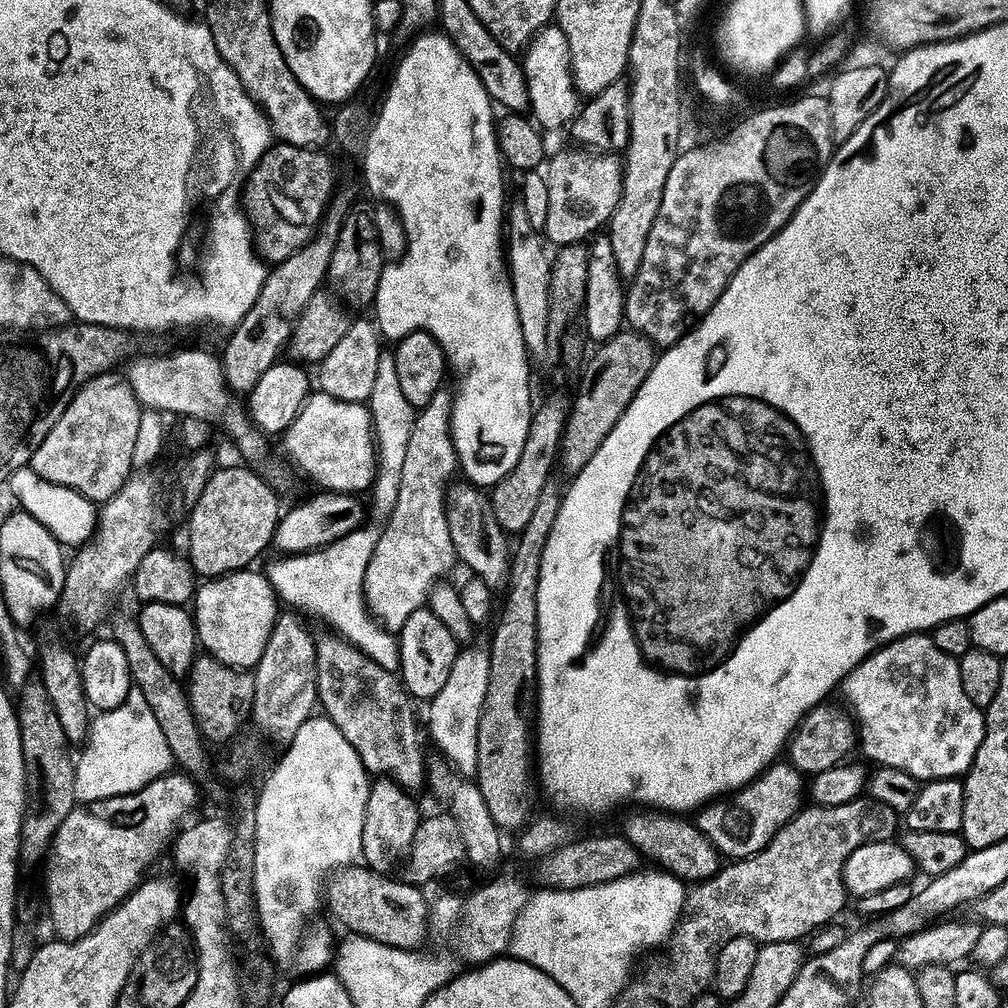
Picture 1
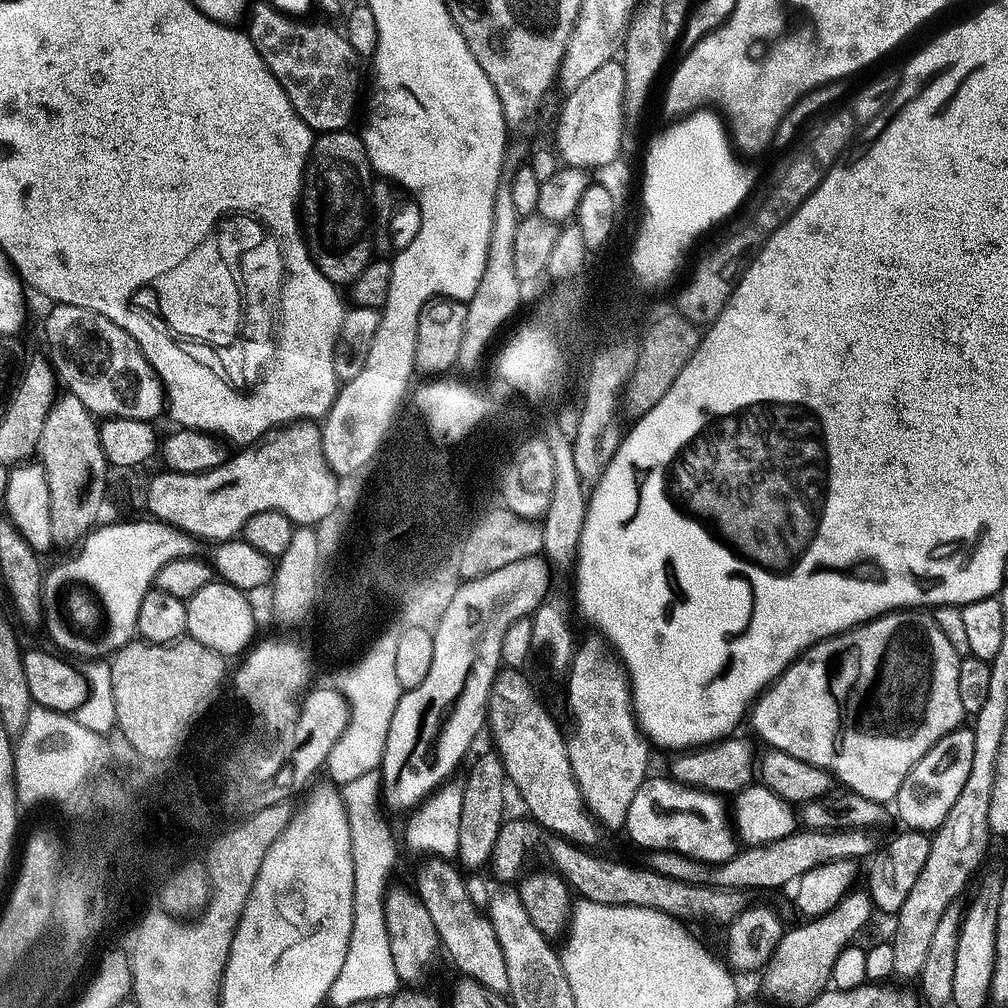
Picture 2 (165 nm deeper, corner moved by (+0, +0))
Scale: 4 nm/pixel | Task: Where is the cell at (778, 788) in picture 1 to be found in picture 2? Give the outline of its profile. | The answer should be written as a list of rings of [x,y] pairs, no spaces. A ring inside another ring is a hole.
[[[649,778],[638,790],[626,825],[626,833],[648,852],[674,852],[702,864],[728,864],[736,853],[736,840],[725,801],[701,788],[686,788],[671,779]]]

